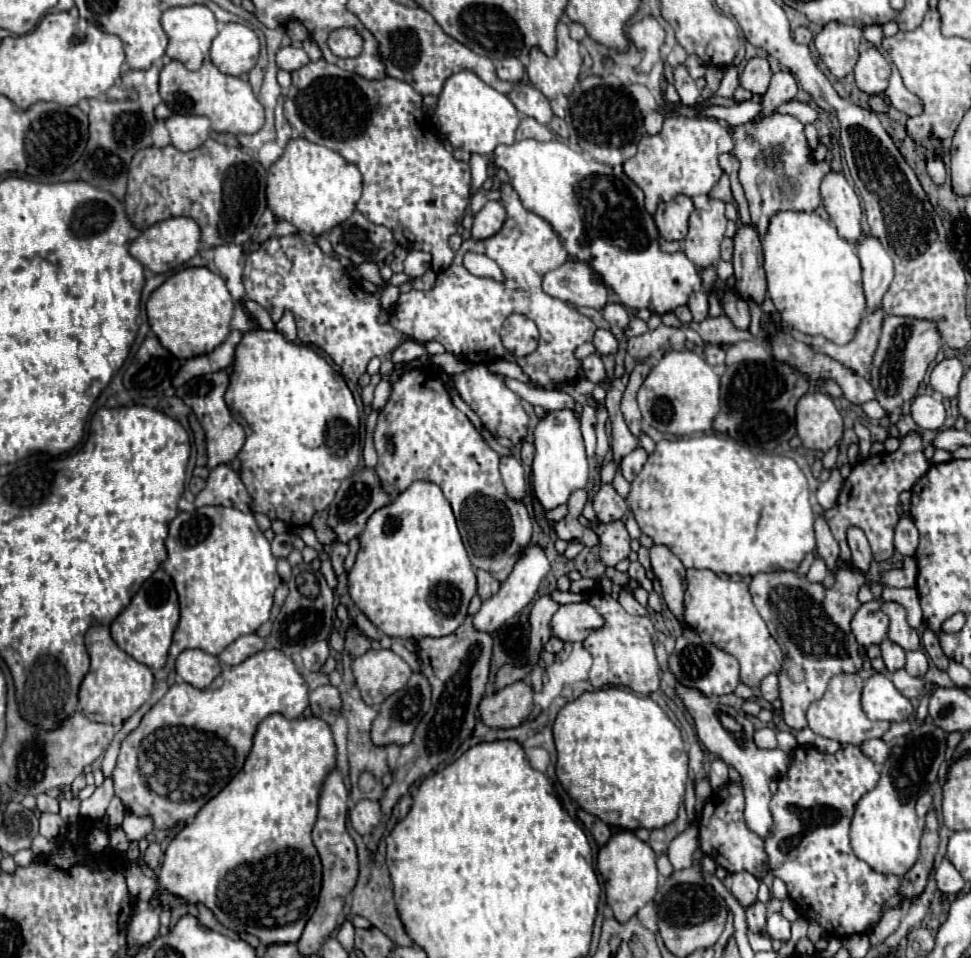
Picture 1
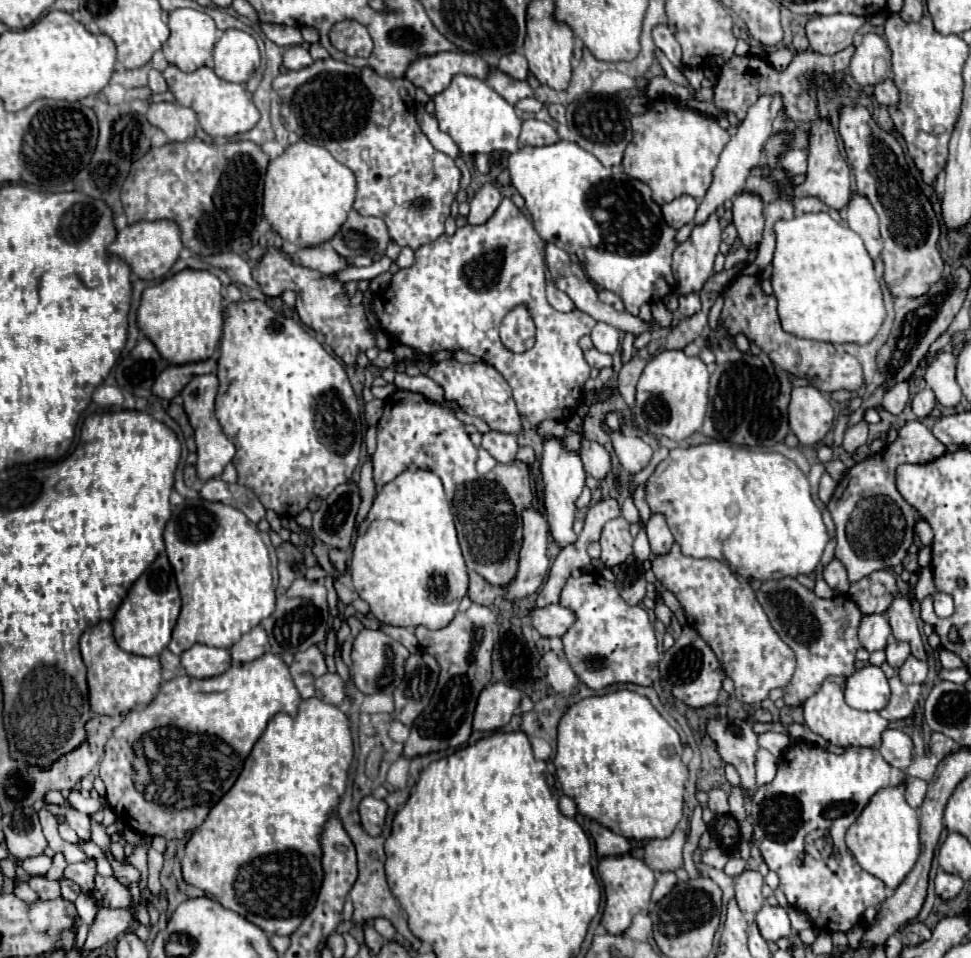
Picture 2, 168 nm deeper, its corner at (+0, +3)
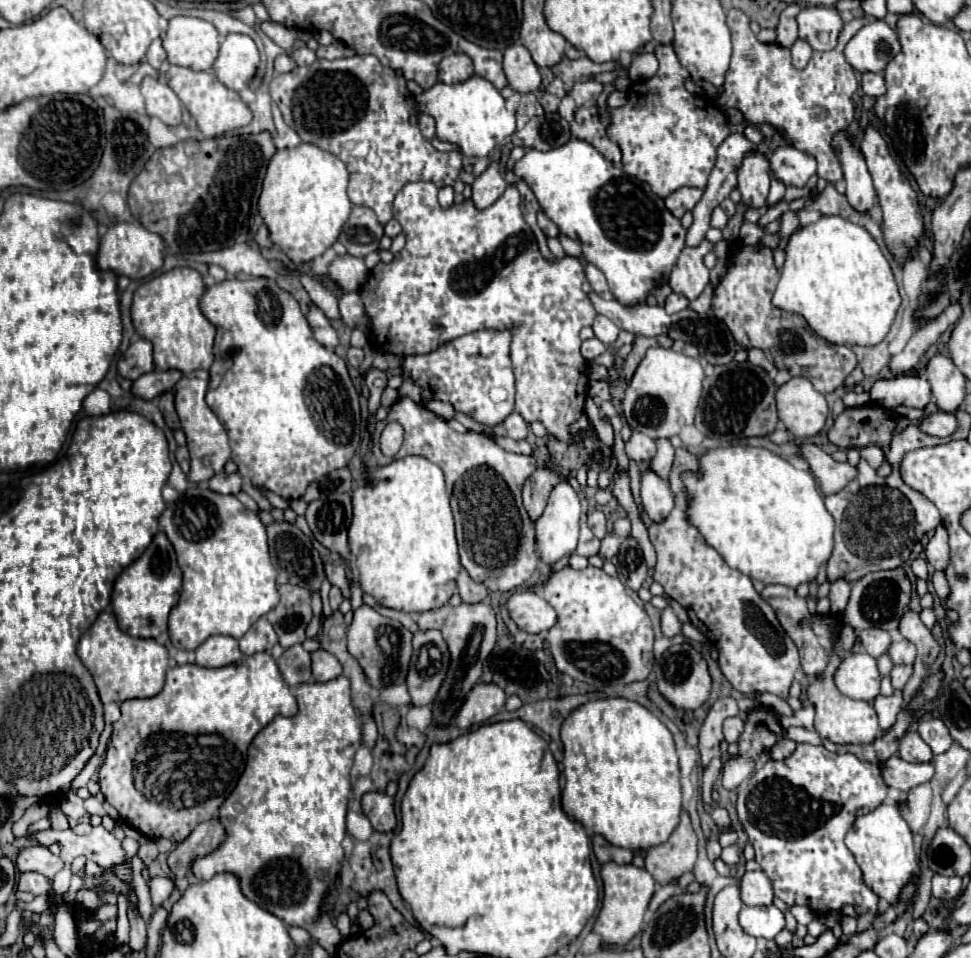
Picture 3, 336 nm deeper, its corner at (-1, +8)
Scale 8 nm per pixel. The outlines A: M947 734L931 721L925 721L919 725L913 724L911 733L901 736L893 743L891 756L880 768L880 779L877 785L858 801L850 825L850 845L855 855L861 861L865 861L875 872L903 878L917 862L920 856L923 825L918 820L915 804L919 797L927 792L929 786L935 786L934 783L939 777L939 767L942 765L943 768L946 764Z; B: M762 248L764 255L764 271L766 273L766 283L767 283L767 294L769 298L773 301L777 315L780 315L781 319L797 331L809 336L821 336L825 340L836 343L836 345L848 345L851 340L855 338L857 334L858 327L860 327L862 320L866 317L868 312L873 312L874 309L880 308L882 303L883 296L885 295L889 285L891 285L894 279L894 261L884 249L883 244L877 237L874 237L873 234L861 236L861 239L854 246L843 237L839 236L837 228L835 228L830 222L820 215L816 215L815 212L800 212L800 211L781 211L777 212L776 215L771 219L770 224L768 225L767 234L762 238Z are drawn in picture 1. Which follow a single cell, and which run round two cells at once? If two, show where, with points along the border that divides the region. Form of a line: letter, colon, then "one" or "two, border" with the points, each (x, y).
A: one
B: two, border (855, 246), (854, 249), (861, 267), (862, 289), (869, 310)

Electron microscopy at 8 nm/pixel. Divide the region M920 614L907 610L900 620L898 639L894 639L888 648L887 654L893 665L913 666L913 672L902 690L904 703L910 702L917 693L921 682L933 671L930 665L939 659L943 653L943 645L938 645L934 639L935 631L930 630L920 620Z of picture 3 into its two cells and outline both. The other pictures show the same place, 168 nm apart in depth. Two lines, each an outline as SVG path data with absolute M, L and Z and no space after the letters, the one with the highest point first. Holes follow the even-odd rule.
M907 610L899 624L898 635L908 639L917 649L912 675L904 689L901 689L905 704L913 699L923 679L933 671L933 667L930 668L930 665L936 661L938 653L940 653L939 659L943 653L943 645L940 648L938 641L932 635L935 634L935 631L930 630L920 619L920 614Z
M898 637L900 641L894 639L888 648L887 654L892 660L893 665L910 665L913 666L917 657L917 649L908 639Z

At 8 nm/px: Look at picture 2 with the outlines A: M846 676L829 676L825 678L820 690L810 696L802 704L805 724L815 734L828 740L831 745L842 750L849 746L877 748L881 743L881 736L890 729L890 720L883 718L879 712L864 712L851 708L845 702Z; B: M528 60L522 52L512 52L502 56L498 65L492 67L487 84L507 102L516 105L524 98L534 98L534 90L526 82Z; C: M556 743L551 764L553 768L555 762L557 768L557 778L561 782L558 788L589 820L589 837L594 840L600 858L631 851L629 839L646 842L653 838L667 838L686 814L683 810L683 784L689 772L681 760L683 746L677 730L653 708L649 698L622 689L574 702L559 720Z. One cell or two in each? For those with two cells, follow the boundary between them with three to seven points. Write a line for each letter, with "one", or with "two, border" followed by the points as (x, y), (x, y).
A: one
B: two, border (495, 67), (516, 79), (525, 80)
C: two, border (589, 820), (593, 818), (628, 839)

